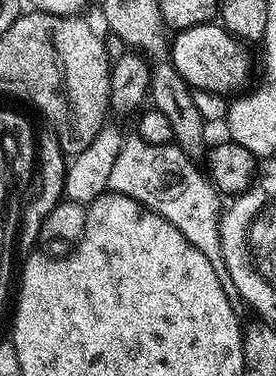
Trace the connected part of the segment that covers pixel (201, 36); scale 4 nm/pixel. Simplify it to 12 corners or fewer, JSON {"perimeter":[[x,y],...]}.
{"perimeter":[[222,24],[178,30],[169,60],[192,90],[242,90],[248,46]]}

